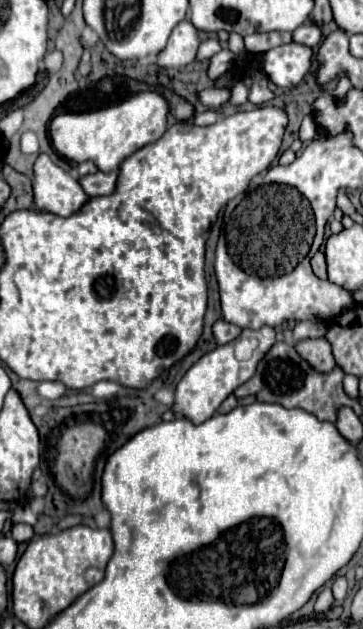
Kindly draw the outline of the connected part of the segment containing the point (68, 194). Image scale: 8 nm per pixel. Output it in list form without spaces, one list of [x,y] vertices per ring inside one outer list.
[[[39,154],[33,164],[33,206],[57,216],[71,216],[85,202],[87,194],[81,190],[75,176],[59,168],[47,154]]]

